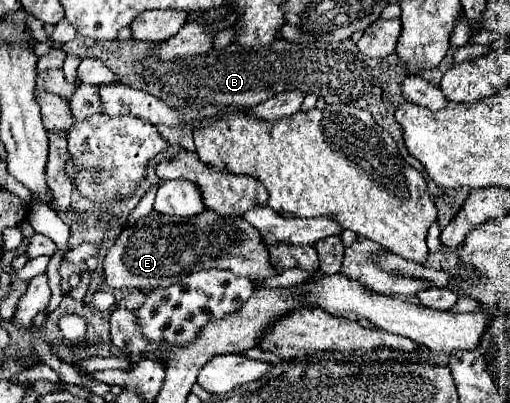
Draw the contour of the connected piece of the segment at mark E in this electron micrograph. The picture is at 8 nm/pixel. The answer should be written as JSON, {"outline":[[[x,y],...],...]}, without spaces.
{"outline":[[[155,210],[139,218],[133,226],[123,228],[115,244],[103,260],[105,282],[119,290],[153,290],[157,286],[171,286],[189,276],[189,272],[223,268],[249,278],[273,276],[269,266],[269,250],[261,246],[253,226],[243,218],[217,218],[203,210],[197,218],[169,218]]]}

